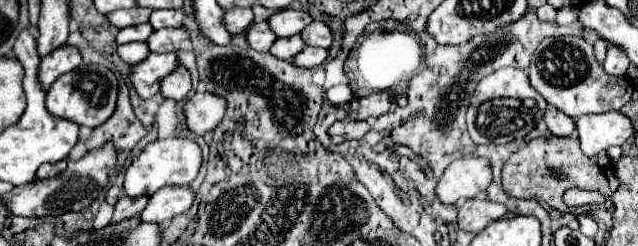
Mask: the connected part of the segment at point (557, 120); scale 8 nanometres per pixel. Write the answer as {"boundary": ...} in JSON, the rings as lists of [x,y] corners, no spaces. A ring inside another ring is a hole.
{"boundary":[[[550,107],[546,109],[546,115],[544,115],[544,121],[548,125],[548,129],[552,131],[552,135],[558,135],[558,137],[570,137],[576,133],[576,121],[572,117],[568,117],[566,113]]]}

